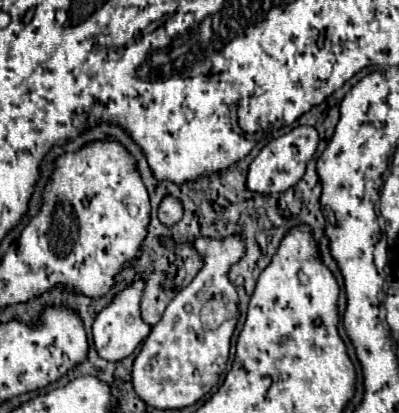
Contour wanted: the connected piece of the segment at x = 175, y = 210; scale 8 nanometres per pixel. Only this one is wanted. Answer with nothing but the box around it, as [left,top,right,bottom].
[158,196,182,226]

